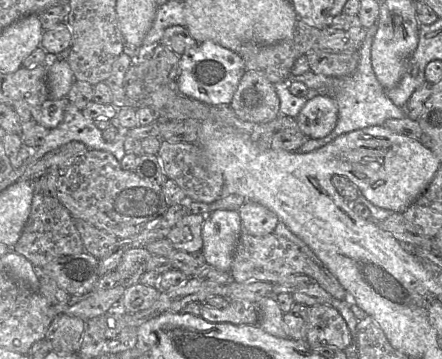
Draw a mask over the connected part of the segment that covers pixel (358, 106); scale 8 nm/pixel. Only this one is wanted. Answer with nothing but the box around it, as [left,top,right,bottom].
[289,22,406,153]

